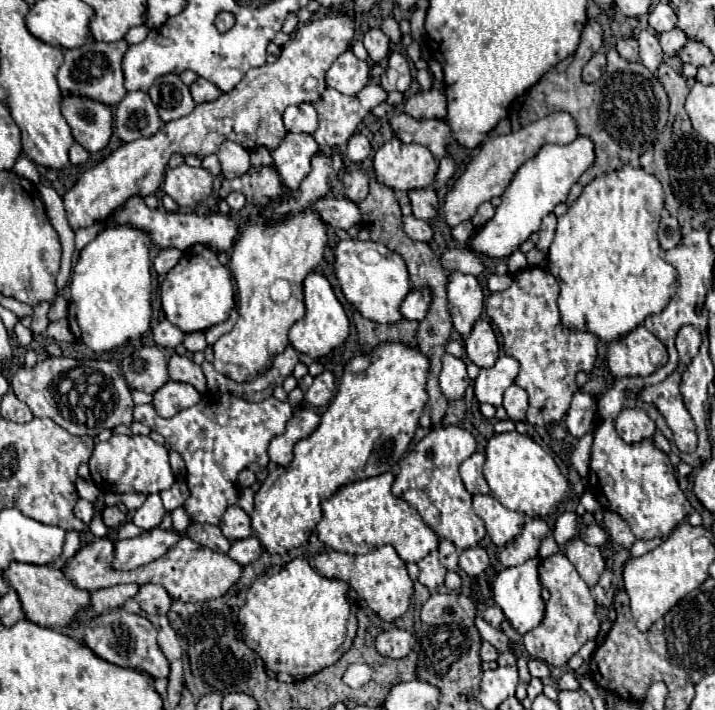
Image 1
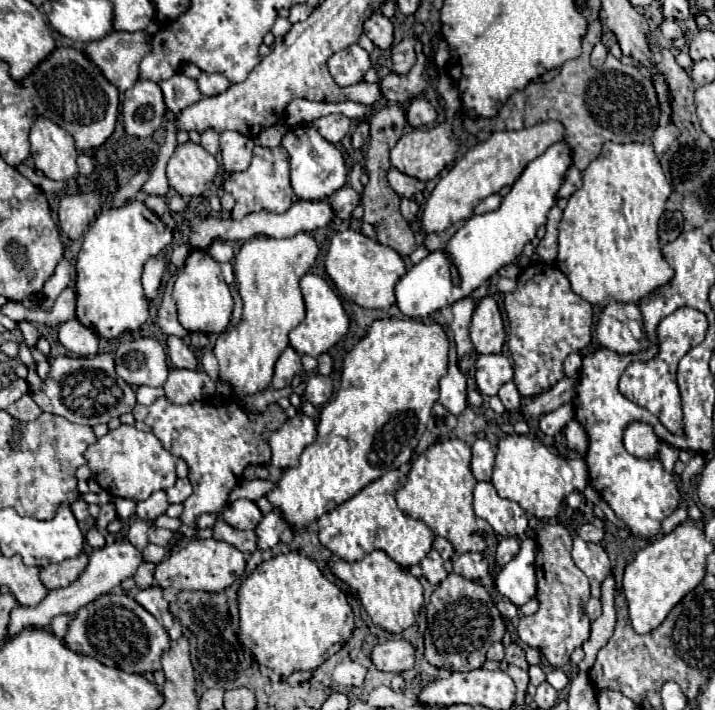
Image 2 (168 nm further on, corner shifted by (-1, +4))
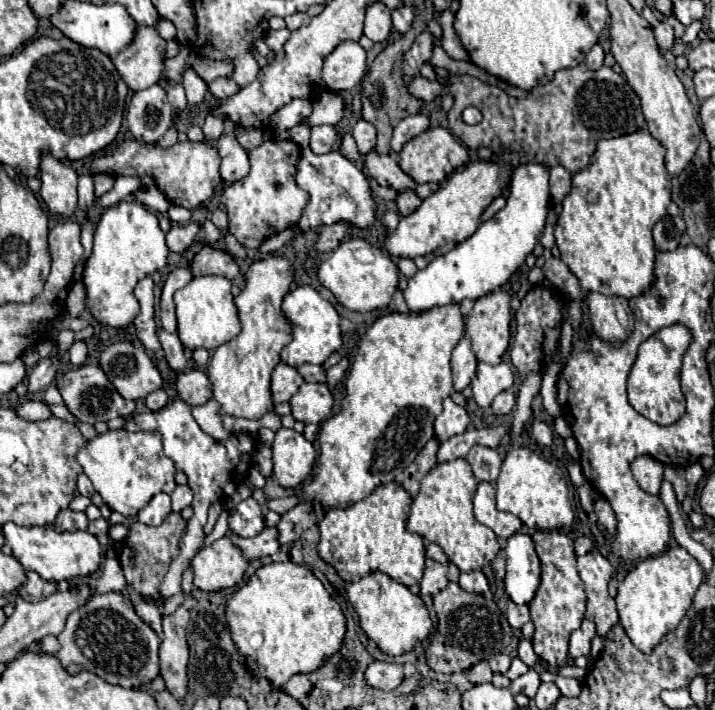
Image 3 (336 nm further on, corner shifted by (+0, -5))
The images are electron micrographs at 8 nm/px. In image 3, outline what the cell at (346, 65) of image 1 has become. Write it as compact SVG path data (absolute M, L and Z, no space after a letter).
M343 40L323 62L323 82L335 92L353 90L363 74L365 50L353 40Z

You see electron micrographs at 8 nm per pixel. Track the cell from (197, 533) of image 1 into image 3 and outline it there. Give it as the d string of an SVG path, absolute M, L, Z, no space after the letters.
M265 528L259 536L253 536L253 538L241 538L241 536L235 536L235 534L229 534L229 536L241 548L241 552L247 560L265 558L265 556L271 556L279 550L277 528Z

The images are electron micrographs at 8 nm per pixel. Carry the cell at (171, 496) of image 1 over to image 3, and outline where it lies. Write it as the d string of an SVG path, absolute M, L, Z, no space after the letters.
M177 486L171 494L171 500L173 500L173 512L181 512L183 508L187 508L193 500L193 492L189 486Z

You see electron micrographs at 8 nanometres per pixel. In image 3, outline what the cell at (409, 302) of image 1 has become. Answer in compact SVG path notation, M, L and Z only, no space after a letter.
M521 164L513 170L509 182L509 196L505 208L501 208L491 220L483 222L477 232L457 244L447 254L437 256L425 270L419 270L409 278L409 286L403 292L411 312L429 310L443 304L459 304L465 298L477 300L497 288L501 288L511 274L525 264L525 258L533 252L541 238L549 210L549 170L543 164Z

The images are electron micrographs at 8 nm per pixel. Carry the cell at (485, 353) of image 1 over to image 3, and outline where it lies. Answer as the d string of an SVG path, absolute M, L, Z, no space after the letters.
M497 290L475 300L475 306L467 318L465 334L473 344L477 360L487 364L499 364L509 348L511 332L511 294Z

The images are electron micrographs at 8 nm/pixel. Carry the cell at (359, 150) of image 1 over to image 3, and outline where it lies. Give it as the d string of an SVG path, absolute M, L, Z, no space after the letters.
M359 120L353 128L353 138L357 142L357 148L361 154L367 154L369 150L373 150L375 146L375 128L373 124L369 124L367 120Z

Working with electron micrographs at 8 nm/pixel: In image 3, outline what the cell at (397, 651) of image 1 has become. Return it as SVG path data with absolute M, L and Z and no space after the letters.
M371 662L365 670L365 682L371 688L395 690L403 680L403 666L389 662Z

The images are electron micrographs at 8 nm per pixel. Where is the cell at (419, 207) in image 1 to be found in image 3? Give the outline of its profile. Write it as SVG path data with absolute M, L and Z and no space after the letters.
M375 150L365 154L365 166L369 170L369 176L377 180L379 186L391 186L397 192L403 192L407 188L415 188L415 180L411 180L411 176L407 176L401 168L397 158L385 154L377 154Z

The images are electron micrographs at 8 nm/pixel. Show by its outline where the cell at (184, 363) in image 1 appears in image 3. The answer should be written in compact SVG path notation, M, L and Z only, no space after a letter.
M157 328L157 336L159 336L159 342L165 350L165 356L167 356L167 362L173 370L185 370L185 356L183 356L183 344L179 342L177 334L171 334L163 328Z

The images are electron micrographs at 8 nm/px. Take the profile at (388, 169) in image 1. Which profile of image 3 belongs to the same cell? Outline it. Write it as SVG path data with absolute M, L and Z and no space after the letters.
M441 126L437 128L429 128L423 134L415 136L413 140L409 140L401 154L399 154L399 166L403 168L403 172L407 172L417 184L425 184L425 182L443 182L453 170L457 170L459 166L463 166L469 160L467 148L463 144L459 144L453 134Z

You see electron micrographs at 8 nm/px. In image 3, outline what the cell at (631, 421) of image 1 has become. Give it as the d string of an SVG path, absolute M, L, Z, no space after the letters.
M639 456L633 460L631 464L633 476L637 480L637 484L653 496L659 496L659 488L663 482L663 464L653 460L651 456Z

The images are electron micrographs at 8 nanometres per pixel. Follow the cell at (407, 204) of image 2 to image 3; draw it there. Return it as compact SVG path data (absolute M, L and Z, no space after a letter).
M405 190L397 196L397 208L401 216L409 216L411 212L415 212L421 206L421 198L415 194L415 190Z

